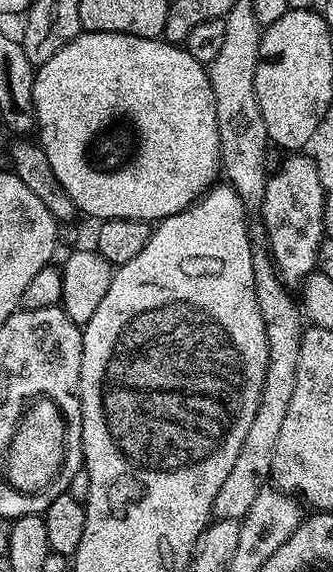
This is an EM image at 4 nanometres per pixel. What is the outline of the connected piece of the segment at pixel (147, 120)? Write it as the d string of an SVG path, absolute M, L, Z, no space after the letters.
M86 31L76 35L74 39L51 61L40 64L33 77L33 104L37 114L36 134L43 153L47 153L47 161L51 161L51 169L55 169L55 177L59 185L71 197L82 216L90 215L93 221L107 219L144 219L160 221L187 209L197 202L210 187L218 182L221 171L221 150L219 149L219 121L215 117L215 93L211 89L209 72L206 64L195 61L184 46L167 43L164 38L144 39L134 35L119 33L95 33Z

